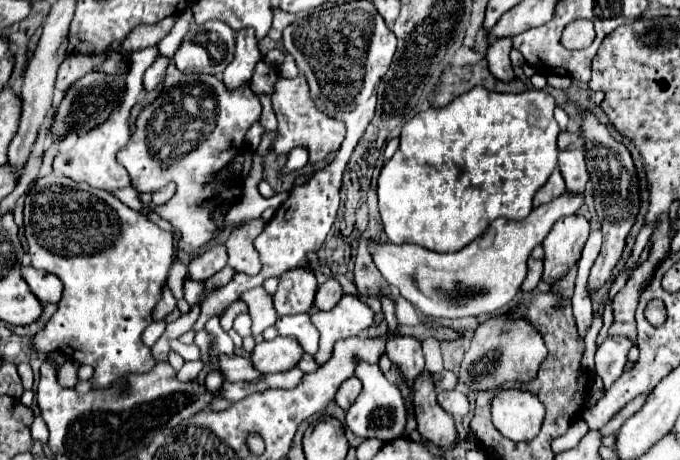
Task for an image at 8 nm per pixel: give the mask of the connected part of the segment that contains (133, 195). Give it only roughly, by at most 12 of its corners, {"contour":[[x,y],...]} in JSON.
{"contour":[[131,186],[113,190],[115,198],[145,214],[145,204]]}

